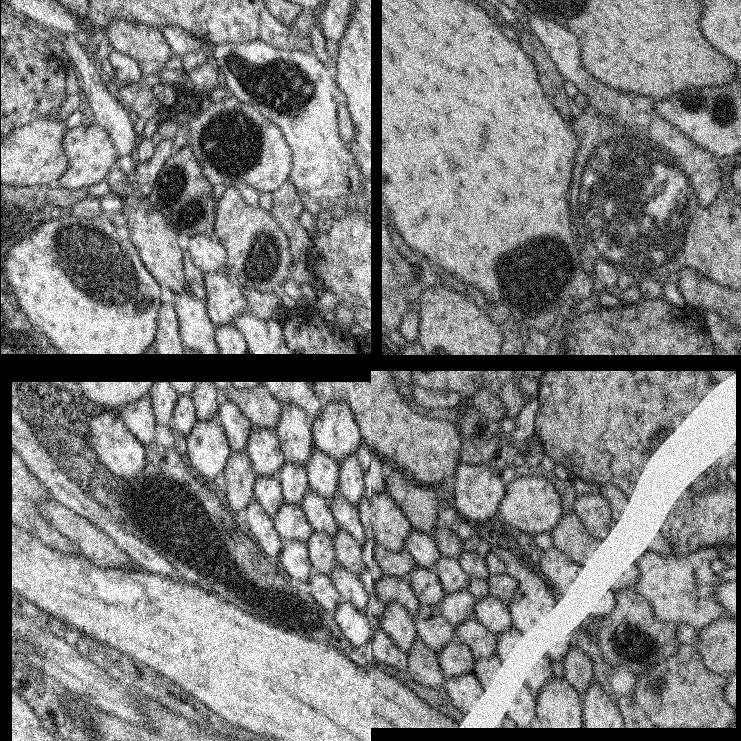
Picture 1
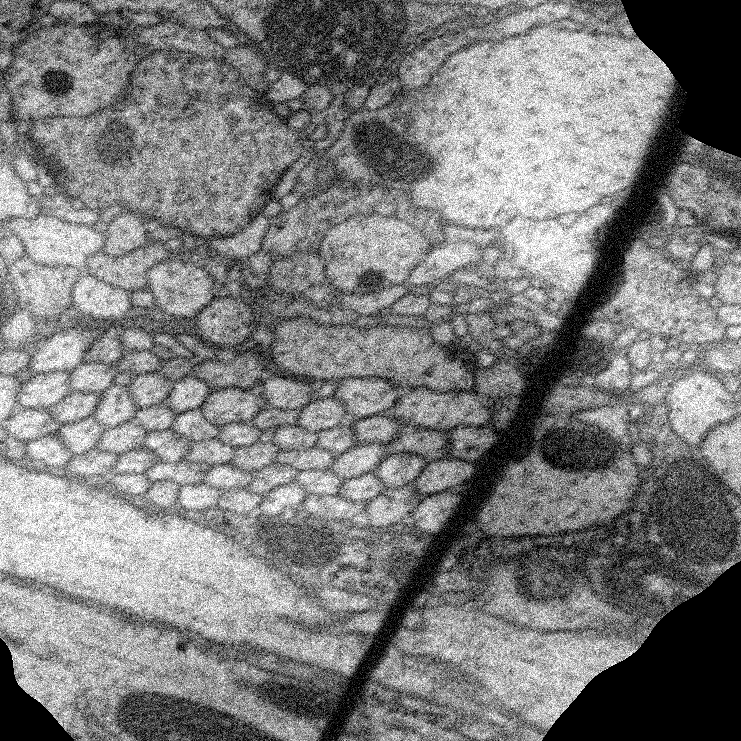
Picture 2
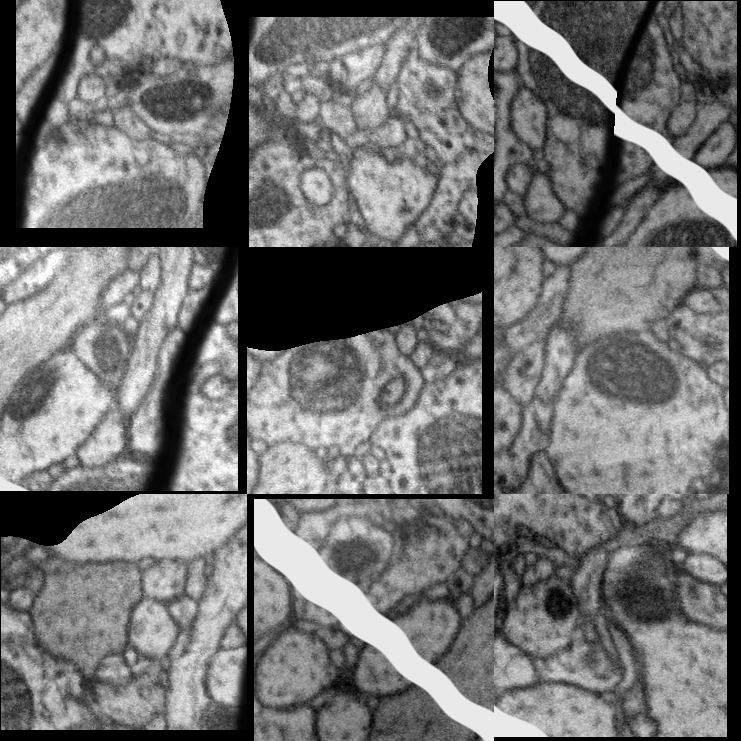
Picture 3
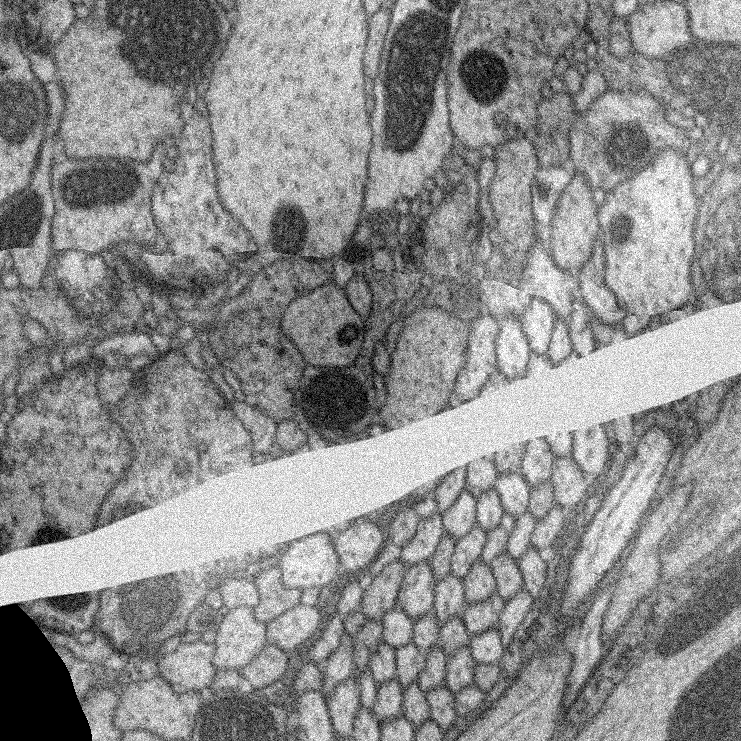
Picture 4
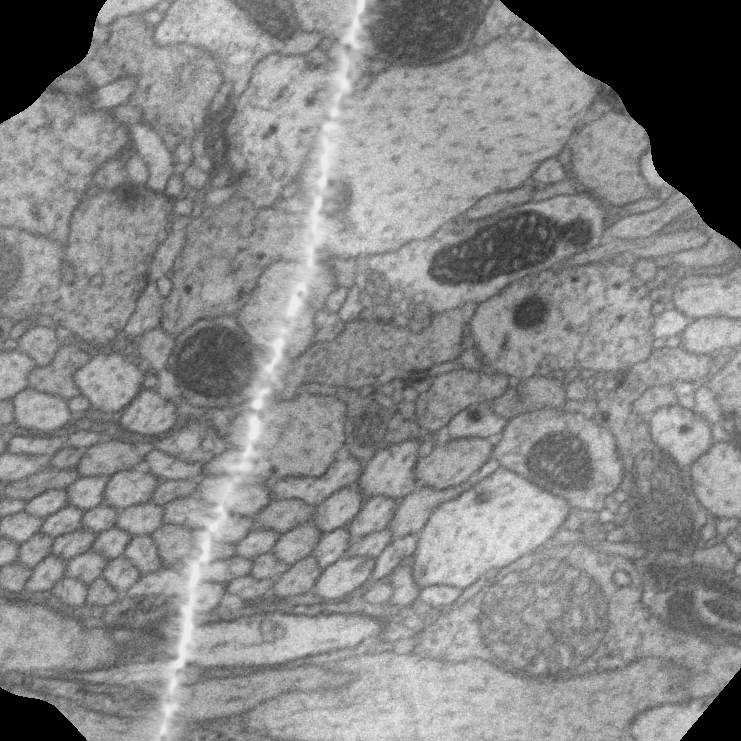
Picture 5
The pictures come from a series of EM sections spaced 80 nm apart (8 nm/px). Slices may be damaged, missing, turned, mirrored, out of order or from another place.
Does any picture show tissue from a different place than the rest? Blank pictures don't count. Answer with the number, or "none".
3

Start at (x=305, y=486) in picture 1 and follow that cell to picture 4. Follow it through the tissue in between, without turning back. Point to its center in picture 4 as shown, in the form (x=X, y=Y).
(x=512, y=490)

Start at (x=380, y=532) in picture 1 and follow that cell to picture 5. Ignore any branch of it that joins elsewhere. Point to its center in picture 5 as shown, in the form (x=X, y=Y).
(x=127, y=488)

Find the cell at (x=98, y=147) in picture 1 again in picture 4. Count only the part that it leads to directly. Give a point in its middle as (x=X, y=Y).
(x=661, y=28)

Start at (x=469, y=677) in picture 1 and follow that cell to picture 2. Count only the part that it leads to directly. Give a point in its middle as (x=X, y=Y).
(x=50, y=449)

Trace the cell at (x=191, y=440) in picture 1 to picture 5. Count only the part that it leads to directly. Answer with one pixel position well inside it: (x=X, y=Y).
(x=342, y=576)

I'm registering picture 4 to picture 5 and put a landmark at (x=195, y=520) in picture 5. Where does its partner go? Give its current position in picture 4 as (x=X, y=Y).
(x=473, y=562)

